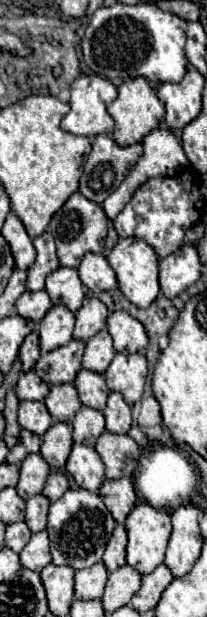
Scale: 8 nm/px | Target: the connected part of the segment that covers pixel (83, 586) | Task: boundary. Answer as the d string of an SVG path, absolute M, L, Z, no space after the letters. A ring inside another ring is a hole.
M102 562L88 570L78 570L74 576L74 598L76 600L98 600L104 594L108 572Z

